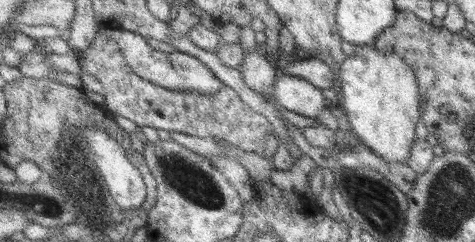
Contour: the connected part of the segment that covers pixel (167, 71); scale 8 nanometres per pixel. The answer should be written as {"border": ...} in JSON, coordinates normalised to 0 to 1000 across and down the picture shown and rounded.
{"border":[[[211,112],[217,145],[236,161],[255,219],[263,231],[276,285],[309,335],[341,364],[383,380],[419,380],[425,388],[451,388],[472,360],[472,343],[436,277],[425,252],[419,252],[404,227],[394,227],[377,207],[364,215],[343,215],[322,202],[305,165],[301,145],[282,128],[261,120],[229,120]]]}

